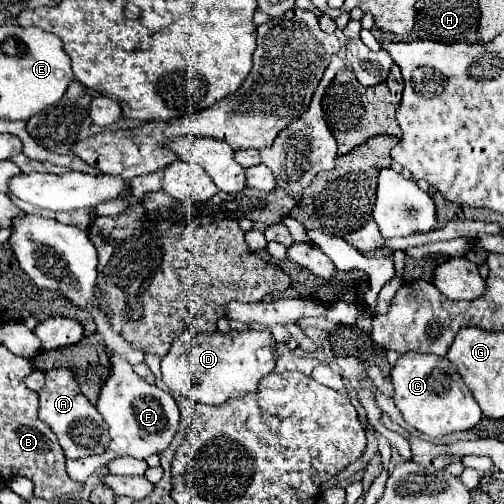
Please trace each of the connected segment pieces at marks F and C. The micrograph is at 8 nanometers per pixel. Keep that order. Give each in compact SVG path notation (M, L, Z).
M108 351L108 355L112 361L112 375L102 387L102 393L96 405L110 427L108 451L112 451L114 457L130 455L136 459L146 459L152 453L162 453L170 445L174 433L178 431L180 411L174 397L142 381L132 371L132 365L124 361L120 355L116 355L114 351Z
M412 351L404 353L396 361L390 377L394 385L394 405L402 413L402 419L410 427L434 439L442 439L444 435L456 431L468 431L482 419L480 407L474 401L472 393L460 379L456 367L444 357L412 353Z

